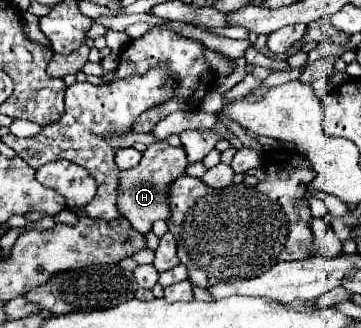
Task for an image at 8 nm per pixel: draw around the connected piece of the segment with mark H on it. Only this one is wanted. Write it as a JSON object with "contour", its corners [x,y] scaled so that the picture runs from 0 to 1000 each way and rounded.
{"contour":[[[427,436],[416,442],[393,491],[355,521],[355,540],[327,540],[327,643],[343,668],[360,674],[360,686],[388,704],[410,710],[421,704],[427,674],[438,668],[471,668],[471,625],[465,625],[465,582],[471,564],[510,534],[515,521],[515,466],[504,448],[471,448],[465,436]]]}

